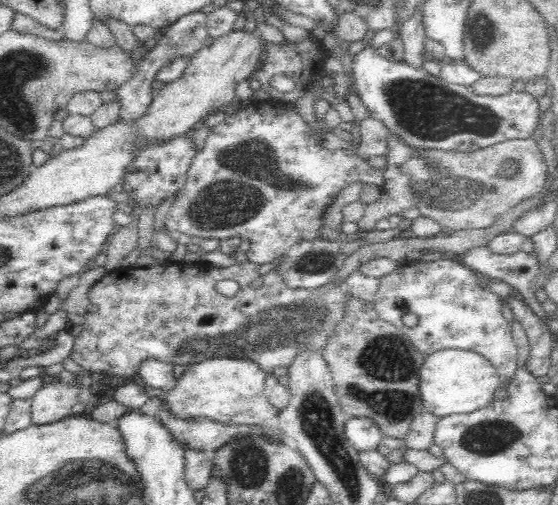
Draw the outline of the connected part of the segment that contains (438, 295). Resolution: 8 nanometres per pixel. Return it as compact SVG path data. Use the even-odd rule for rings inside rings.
M458 258L399 265L392 272L379 278L374 308L381 319L397 326L419 351L427 355L445 348L477 351L497 368L501 382L509 381L517 369L517 346L512 338L511 326L501 313L503 299L490 290L483 289L483 285L479 283L481 277L479 273L465 267ZM407 313L417 315L417 323L413 327L403 323L403 317Z

